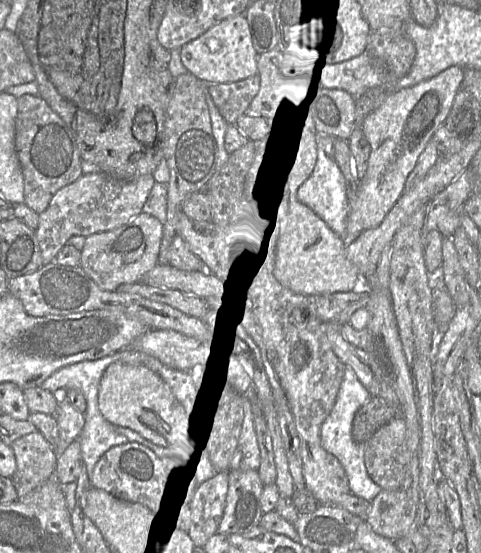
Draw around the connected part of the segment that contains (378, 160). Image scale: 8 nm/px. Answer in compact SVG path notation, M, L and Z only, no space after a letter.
M454 65L414 86L394 90L363 120L361 129L370 144L371 152L366 174L362 180L358 181L355 199L349 204L346 225L349 239L355 239L363 231L380 225L389 210L405 192L407 177L415 167L420 154L428 142L432 140L437 128L444 124L455 100L455 96L459 89L461 89L463 75L464 69Z

